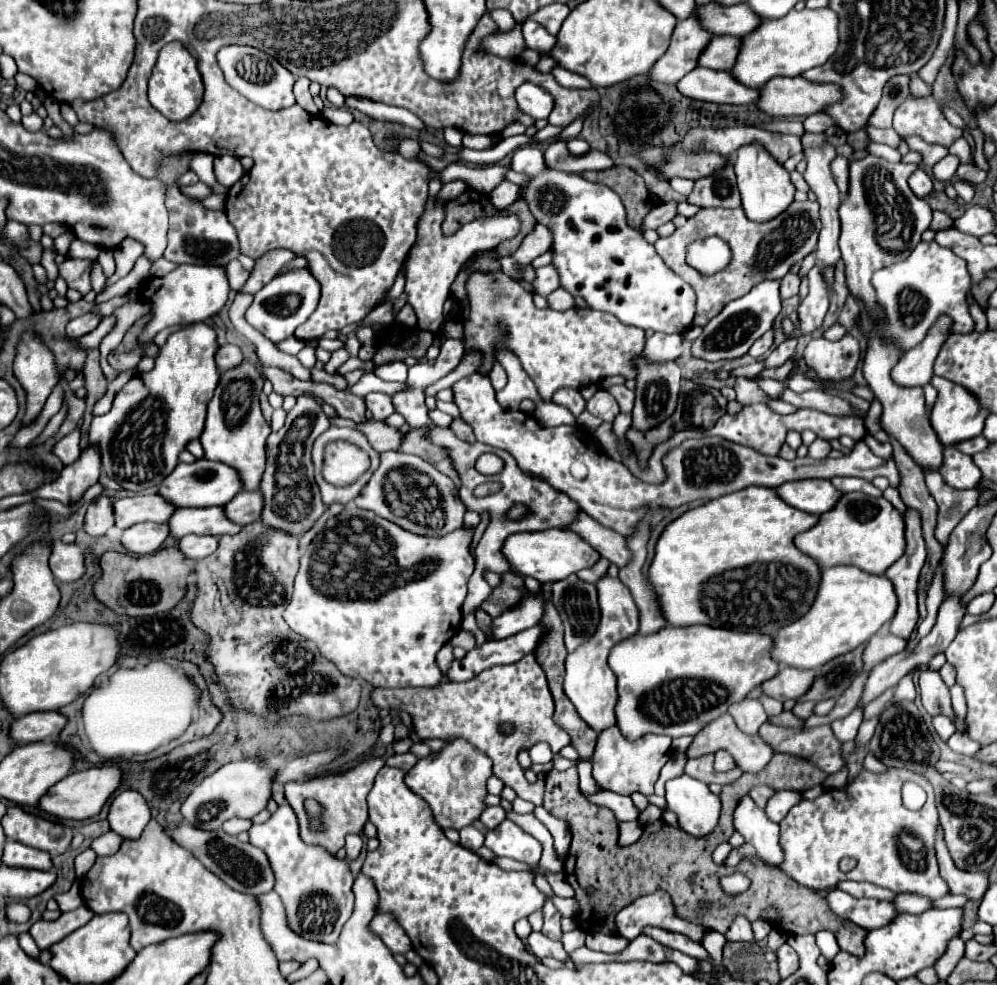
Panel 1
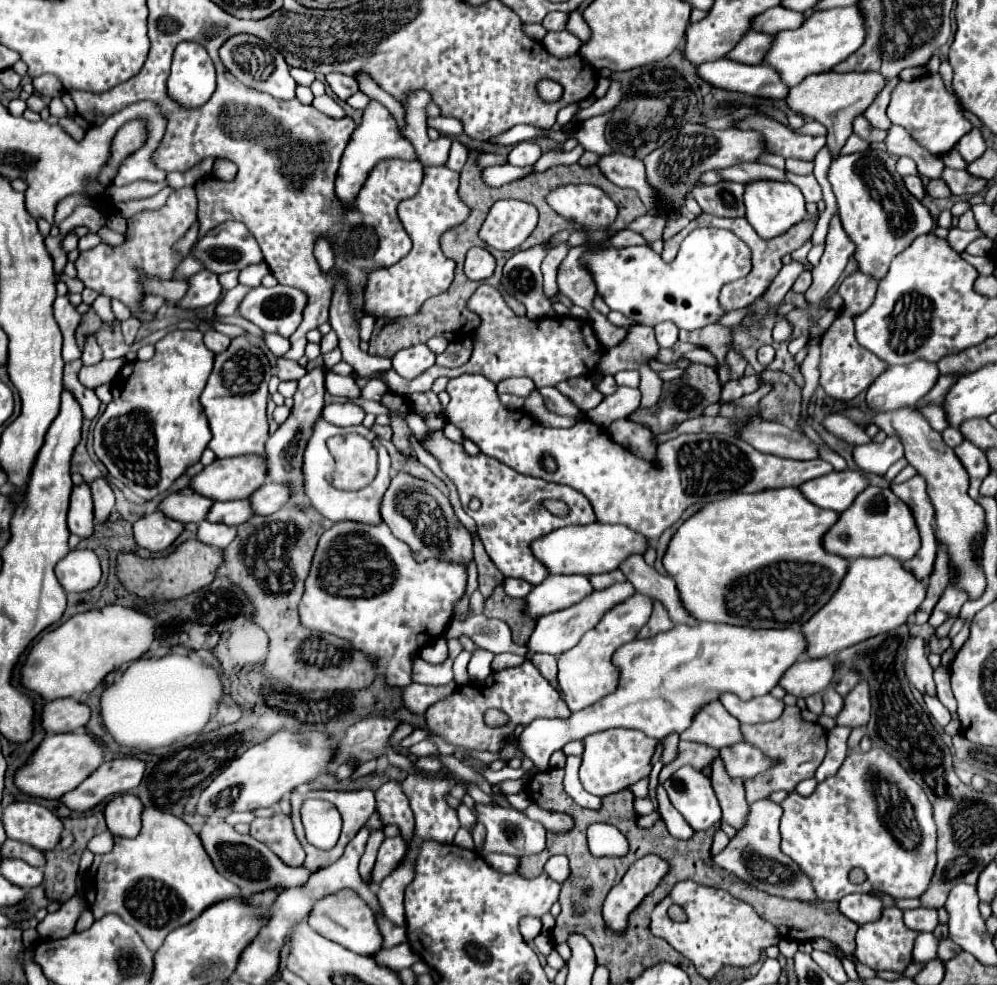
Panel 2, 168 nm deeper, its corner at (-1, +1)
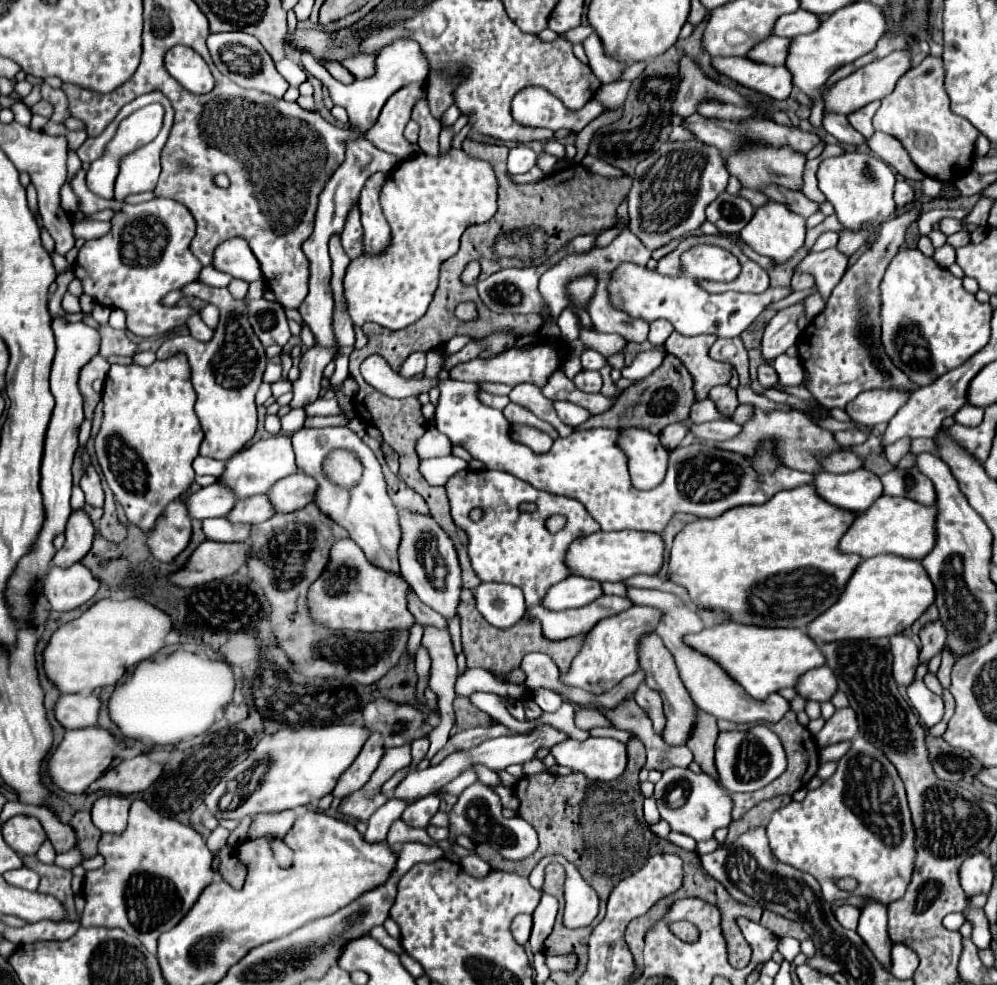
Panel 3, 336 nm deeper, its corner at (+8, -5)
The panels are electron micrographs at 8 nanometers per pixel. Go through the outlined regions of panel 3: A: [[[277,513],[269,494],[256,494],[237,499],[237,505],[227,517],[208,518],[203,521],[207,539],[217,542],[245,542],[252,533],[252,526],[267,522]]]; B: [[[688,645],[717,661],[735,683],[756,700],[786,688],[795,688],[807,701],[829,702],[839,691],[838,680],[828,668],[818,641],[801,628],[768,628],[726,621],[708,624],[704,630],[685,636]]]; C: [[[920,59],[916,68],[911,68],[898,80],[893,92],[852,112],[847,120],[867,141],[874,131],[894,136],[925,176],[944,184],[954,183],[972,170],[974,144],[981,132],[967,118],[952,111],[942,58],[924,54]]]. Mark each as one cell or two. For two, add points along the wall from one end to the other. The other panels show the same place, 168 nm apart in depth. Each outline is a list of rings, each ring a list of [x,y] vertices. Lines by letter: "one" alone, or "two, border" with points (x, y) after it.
A: two, border (227, 517), (232, 521), (245, 522), (251, 526)
B: two, border (826, 665), (809, 669), (800, 678), (795, 687)
C: two, border (880, 101), (872, 117), (872, 127), (874, 130)

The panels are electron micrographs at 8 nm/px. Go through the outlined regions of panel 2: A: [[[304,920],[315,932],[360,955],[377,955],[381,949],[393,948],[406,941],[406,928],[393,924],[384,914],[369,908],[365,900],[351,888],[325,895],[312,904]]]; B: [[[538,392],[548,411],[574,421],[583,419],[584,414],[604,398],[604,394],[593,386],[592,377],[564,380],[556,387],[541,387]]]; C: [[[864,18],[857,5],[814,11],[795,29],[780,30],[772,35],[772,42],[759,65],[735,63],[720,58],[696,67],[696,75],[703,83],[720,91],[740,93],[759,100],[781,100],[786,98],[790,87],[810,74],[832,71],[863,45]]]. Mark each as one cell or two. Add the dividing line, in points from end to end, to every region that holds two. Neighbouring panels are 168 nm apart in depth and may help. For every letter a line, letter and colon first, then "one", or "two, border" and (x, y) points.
A: two, border (374, 914), (373, 917), (381, 937), (382, 948)
B: two, border (555, 387), (570, 401), (584, 413)
C: two, border (761, 63), (766, 63), (778, 75), (778, 78), (789, 87)

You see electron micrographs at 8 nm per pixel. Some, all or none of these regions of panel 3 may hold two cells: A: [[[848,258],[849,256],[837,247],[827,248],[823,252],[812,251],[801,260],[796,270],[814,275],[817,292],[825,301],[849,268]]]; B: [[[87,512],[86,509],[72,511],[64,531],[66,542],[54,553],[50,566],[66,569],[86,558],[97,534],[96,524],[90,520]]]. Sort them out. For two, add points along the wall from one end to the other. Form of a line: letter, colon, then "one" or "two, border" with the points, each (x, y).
A: one
B: one

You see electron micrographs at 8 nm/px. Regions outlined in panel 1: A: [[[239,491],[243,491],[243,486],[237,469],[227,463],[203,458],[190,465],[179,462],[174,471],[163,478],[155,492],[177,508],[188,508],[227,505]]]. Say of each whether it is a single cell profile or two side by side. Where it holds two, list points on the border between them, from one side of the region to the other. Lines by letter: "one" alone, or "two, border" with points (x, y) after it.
A: one

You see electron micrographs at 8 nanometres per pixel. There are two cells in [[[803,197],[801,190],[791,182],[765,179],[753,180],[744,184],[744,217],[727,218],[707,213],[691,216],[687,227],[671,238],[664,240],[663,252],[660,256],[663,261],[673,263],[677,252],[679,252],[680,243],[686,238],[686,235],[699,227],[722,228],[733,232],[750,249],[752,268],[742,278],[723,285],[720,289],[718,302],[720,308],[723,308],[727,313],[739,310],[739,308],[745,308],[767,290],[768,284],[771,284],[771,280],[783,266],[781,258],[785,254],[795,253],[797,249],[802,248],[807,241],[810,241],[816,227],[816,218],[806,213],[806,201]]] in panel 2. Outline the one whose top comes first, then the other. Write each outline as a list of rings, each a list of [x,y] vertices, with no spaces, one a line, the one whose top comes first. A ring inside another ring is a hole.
[[[753,180],[744,184],[744,217],[759,236],[771,239],[806,217],[806,201],[803,197],[801,190],[791,182]]]
[[[701,213],[698,216],[691,216],[690,222],[688,222],[687,227],[679,231],[678,234],[675,234],[671,238],[664,240],[663,252],[660,255],[662,260],[667,263],[673,263],[679,252],[680,243],[686,238],[686,235],[692,230],[695,230],[699,227],[715,227],[722,228],[724,230],[729,230],[733,232],[735,236],[738,236],[745,245],[750,249],[752,254],[752,268],[747,275],[734,280],[734,282],[729,282],[722,286],[720,289],[720,294],[718,296],[718,302],[720,308],[723,308],[725,312],[731,312],[733,310],[739,310],[739,308],[745,308],[751,304],[752,301],[755,301],[758,296],[763,295],[763,292],[767,290],[768,284],[771,284],[774,276],[777,275],[777,272],[783,266],[782,259],[785,254],[795,253],[797,249],[802,248],[807,241],[810,241],[815,230],[816,218],[812,215],[806,215],[803,220],[797,222],[797,224],[792,225],[792,228],[786,229],[786,232],[782,232],[779,236],[771,237],[771,239],[762,238],[755,232],[754,228],[751,227],[751,224],[747,222],[745,217],[719,217],[713,216],[712,214]]]

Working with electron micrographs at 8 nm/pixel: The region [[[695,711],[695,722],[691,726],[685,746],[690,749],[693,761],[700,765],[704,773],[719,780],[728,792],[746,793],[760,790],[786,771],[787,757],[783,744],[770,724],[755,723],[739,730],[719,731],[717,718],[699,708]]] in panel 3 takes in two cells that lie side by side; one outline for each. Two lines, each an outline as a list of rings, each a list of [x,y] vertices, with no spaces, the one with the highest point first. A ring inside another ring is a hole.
[[[696,708],[695,711],[695,722],[691,726],[690,736],[685,746],[690,749],[693,761],[700,765],[704,773],[718,779],[714,750],[719,733],[717,718],[699,708]]]
[[[755,723],[739,730],[719,731],[714,750],[717,780],[731,793],[760,790],[786,771],[787,757],[783,744],[767,723]]]

